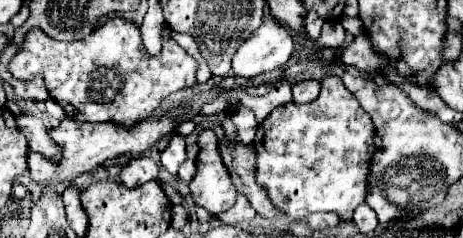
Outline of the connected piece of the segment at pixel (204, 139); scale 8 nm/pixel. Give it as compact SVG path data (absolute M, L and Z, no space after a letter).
M202 130L198 136L198 144L200 144L200 154L196 158L198 172L190 182L190 196L198 206L218 216L234 206L238 192L232 186L226 166L222 164L216 134L212 130Z

